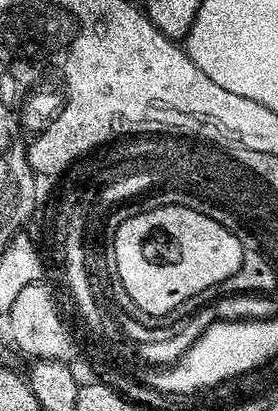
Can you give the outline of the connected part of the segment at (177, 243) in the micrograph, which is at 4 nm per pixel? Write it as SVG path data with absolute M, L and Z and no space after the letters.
M160 207L127 214L112 240L116 267L124 288L144 313L168 313L182 301L203 292L210 285L225 281L240 269L243 247L237 237L212 217L186 207Z

